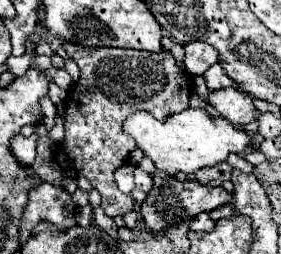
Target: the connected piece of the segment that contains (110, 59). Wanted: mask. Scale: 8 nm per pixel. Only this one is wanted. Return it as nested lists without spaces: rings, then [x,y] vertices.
[[[63,44],[63,48],[77,62],[81,78],[73,84],[65,98],[65,140],[55,156],[55,164],[61,170],[83,170],[91,186],[99,190],[105,214],[111,218],[125,216],[133,210],[135,200],[117,188],[113,172],[129,160],[129,154],[135,150],[135,140],[123,132],[123,120],[137,110],[153,112],[157,120],[165,120],[169,114],[185,110],[195,88],[193,78],[183,66],[177,64],[169,50],[163,50],[159,60],[155,60],[155,54],[143,50],[91,50],[75,44]]]

